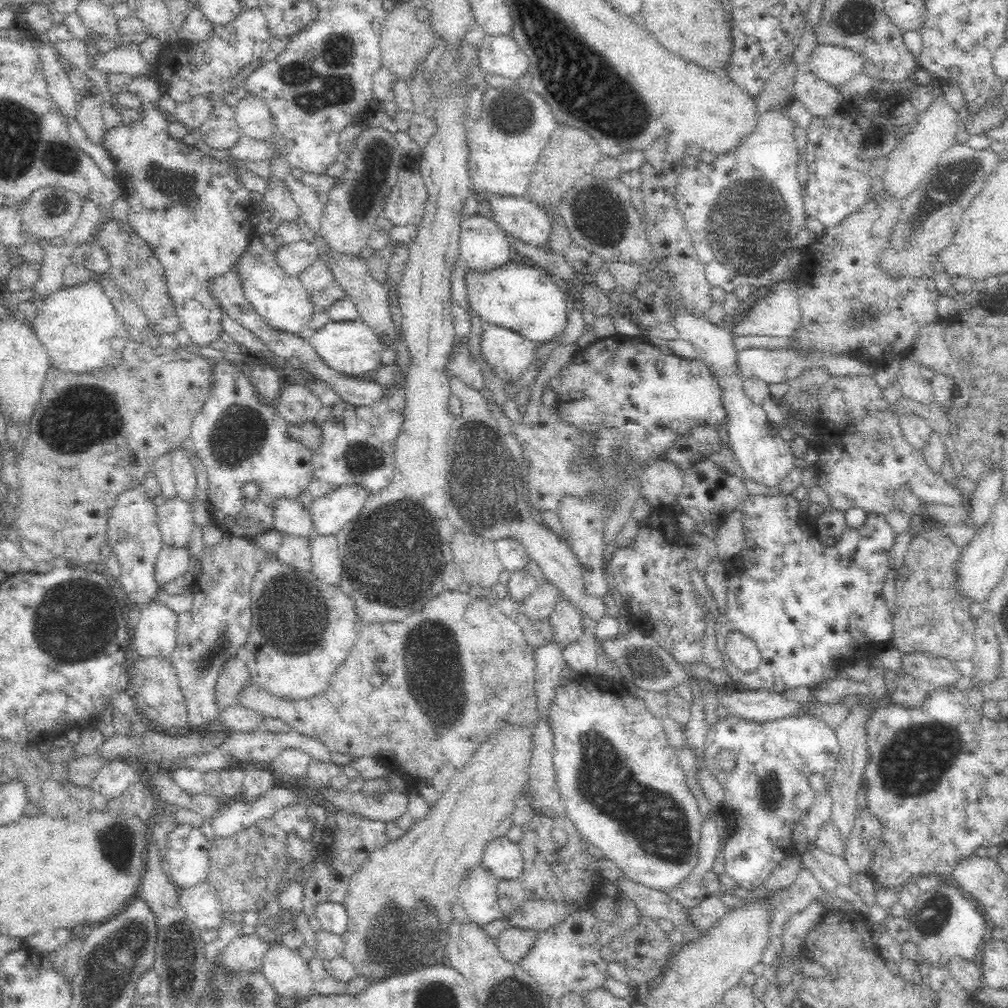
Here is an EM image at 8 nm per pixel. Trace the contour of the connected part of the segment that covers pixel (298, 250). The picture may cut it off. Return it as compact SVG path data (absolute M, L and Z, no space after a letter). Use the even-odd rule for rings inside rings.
M304 241L280 246L273 252L276 265L292 277L299 276L319 261L319 250L312 242Z

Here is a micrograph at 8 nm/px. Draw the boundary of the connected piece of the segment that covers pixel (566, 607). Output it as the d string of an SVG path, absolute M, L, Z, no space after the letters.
M562 599L559 605L556 605L549 618L555 628L555 642L560 645L563 651L570 645L577 646L577 642L583 639L584 618L566 599Z

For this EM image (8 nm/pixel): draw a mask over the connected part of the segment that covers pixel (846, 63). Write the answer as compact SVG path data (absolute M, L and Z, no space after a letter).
M818 45L801 68L839 88L853 76L862 73L862 57L844 47Z

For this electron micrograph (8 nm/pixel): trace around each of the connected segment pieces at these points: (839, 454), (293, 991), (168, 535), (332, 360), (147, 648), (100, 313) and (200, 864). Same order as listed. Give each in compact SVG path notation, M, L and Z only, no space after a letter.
M838 374L832 375L820 388L811 387L813 396L817 398L818 419L812 423L815 429L813 439L808 446L815 448L818 462L815 465L816 482L826 492L833 506L845 512L849 508L861 508L866 513L888 514L894 507L896 494L900 490L912 492L921 503L931 505L949 504L964 505L967 497L953 488L941 475L940 471L928 465L922 449L916 448L901 431L898 409L903 403L890 404L884 400L884 389L878 386L873 374Z
M274 943L262 958L260 972L279 997L304 998L313 993L312 975L307 960L297 949Z
M178 498L167 500L155 507L154 516L160 533L160 542L164 547L187 547L194 526L191 502L187 503Z
M345 321L333 322L317 328L317 332L310 338L312 346L317 353L324 359L324 362L349 377L357 377L376 372L381 366L381 354L386 346L380 342L380 339L374 334L363 321Z
M152 602L140 611L139 623L131 629L130 642L141 659L169 659L176 651L176 614Z
M89 280L74 287L59 288L47 295L39 304L38 314L29 326L36 339L46 349L50 368L68 374L94 372L98 368L108 366L110 360L114 362L117 341L123 336L126 328L110 299L102 293L98 280Z
M191 818L170 833L167 875L176 890L184 892L207 882L209 848L209 840L200 830L199 822Z

